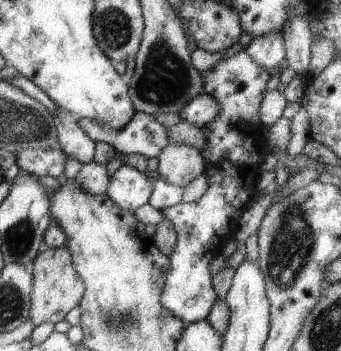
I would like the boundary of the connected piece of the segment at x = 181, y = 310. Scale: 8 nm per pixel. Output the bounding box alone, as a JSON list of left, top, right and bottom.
[160,169,250,326]

